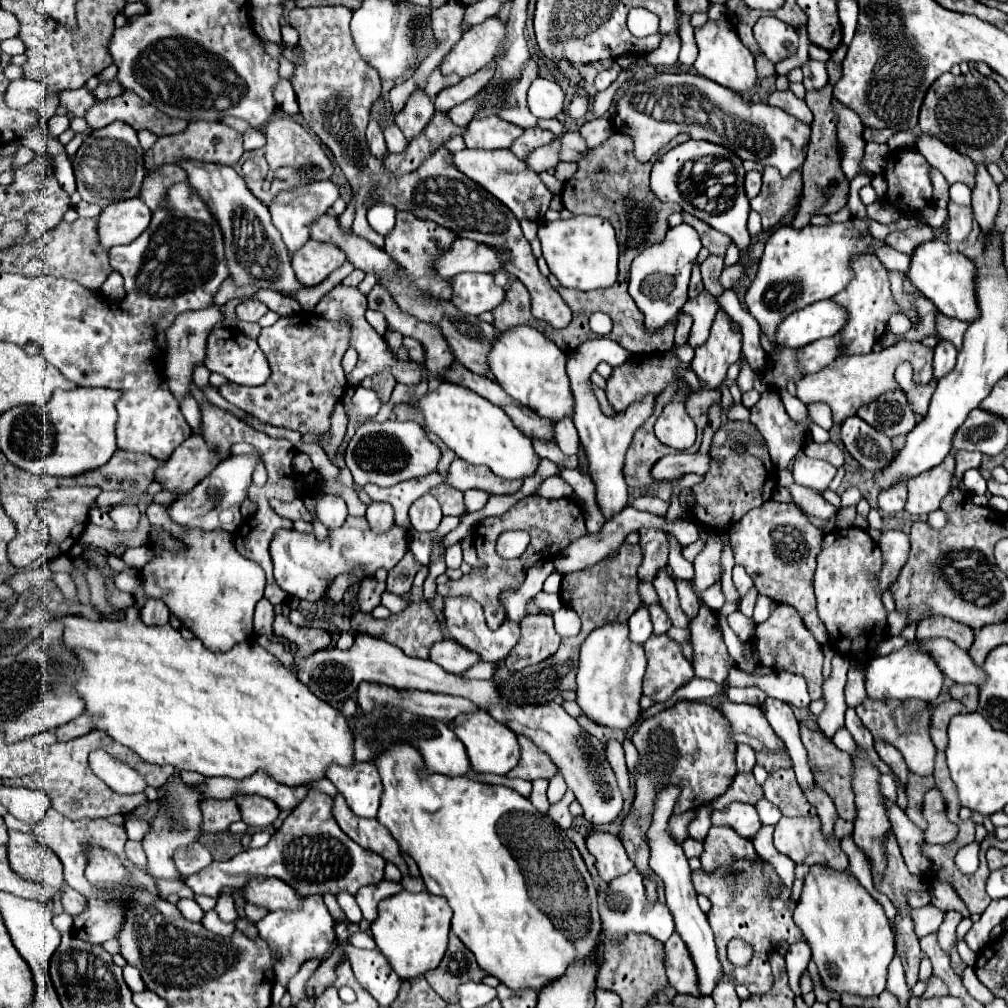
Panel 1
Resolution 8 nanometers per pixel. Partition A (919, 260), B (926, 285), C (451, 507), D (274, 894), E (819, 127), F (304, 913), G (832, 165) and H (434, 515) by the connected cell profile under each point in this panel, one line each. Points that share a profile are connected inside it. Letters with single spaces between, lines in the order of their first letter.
A B
C
D
E G
F
H

